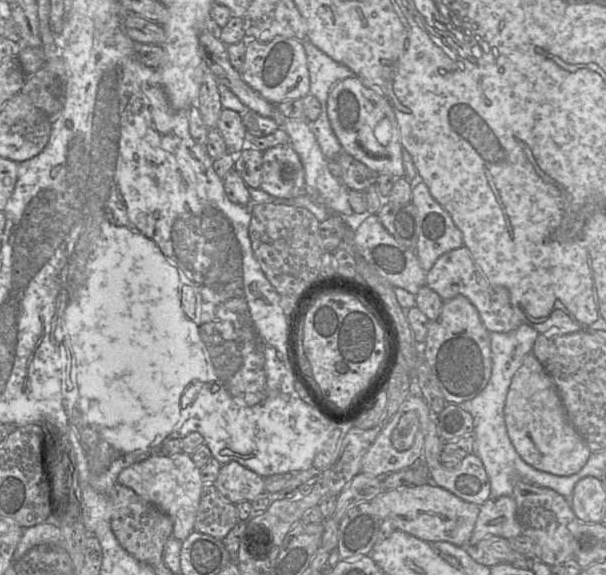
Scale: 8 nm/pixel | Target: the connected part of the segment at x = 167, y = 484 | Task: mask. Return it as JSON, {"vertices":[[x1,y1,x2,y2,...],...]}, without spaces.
{"vertices":[[180,453,175,456,153,454,147,459,123,469,118,484,131,488,141,499,167,514,173,522,172,537,184,541,194,531,203,481,200,469,191,455]]}

